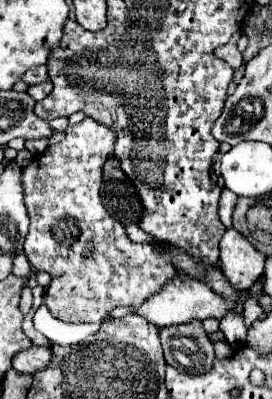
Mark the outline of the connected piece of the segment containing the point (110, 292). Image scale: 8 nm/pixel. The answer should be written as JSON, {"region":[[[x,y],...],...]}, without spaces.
{"region":[[[86,117],[82,123],[70,125],[66,129],[66,137],[60,143],[50,145],[22,171],[24,205],[30,217],[30,231],[24,241],[24,255],[36,271],[50,273],[52,281],[46,289],[44,303],[50,313],[62,321],[102,323],[114,307],[140,305],[146,297],[158,293],[162,285],[176,273],[174,267],[166,263],[166,259],[162,259],[154,247],[130,241],[124,233],[124,225],[102,207],[102,165],[112,155],[114,141],[116,133],[110,127]]]}

